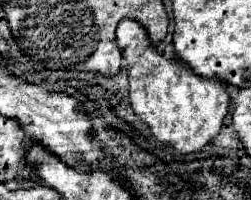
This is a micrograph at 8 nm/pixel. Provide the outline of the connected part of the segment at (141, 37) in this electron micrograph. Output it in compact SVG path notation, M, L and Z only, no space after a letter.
M125 18L119 22L117 44L123 50L123 66L129 70L131 108L141 120L149 124L157 140L167 142L181 154L191 154L191 152L201 150L219 134L221 122L229 110L229 92L227 92L227 84L221 78L201 78L195 72L191 72L187 66L183 66L179 60L161 56L161 52L157 52L155 44L149 40L147 30L141 28L137 20L131 20L131 18Z

